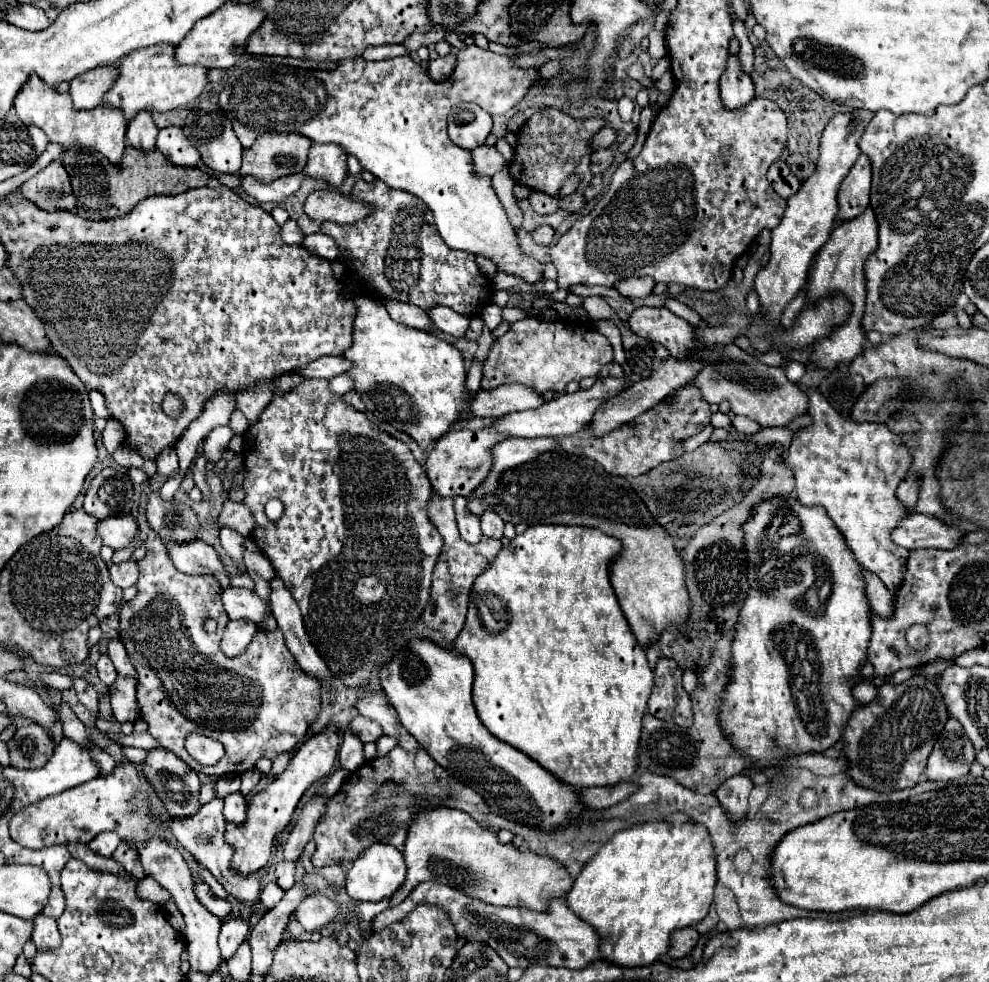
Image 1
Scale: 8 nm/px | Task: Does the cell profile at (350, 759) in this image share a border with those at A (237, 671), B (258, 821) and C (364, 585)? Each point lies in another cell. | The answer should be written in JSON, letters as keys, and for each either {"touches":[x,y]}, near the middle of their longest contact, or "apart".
{"A":"apart","B":{"touches":[338,750]},"C":"apart"}

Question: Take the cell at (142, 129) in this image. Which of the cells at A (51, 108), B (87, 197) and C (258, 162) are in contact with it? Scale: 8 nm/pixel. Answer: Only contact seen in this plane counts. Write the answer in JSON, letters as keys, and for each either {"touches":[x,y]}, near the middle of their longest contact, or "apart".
{"A":{"touches":[125,132]},"B":{"touches":[140,147]},"C":"apart"}

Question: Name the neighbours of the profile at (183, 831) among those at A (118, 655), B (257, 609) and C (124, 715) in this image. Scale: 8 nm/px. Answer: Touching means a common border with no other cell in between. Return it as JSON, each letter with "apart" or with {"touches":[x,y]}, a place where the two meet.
{"A":"apart","B":"apart","C":"apart"}

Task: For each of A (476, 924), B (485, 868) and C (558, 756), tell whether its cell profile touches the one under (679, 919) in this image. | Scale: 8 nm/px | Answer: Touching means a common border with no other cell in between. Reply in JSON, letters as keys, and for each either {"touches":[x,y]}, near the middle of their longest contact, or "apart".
{"A":{"touches":[589,924]},"B":{"touches":[570,888]},"C":"apart"}

